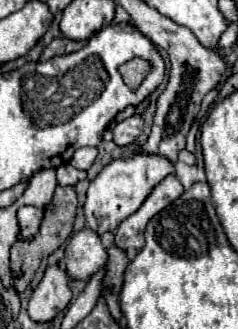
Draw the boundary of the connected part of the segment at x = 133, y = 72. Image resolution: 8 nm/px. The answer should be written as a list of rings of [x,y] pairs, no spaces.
[[[132,58],[130,62],[126,62],[120,68],[122,78],[130,90],[136,90],[142,84],[142,80],[148,76],[150,70],[152,70],[152,64],[148,60],[142,60],[142,58]]]

